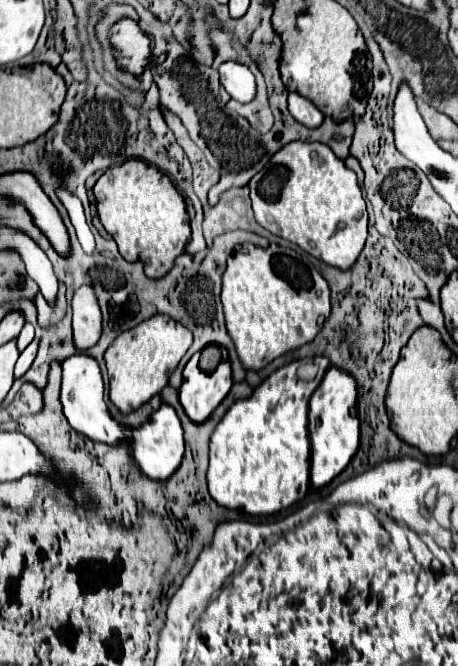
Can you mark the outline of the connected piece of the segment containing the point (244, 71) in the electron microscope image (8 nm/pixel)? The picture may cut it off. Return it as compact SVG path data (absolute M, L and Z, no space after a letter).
M226 61L218 69L220 83L240 103L250 103L256 97L256 77L254 73L236 61Z

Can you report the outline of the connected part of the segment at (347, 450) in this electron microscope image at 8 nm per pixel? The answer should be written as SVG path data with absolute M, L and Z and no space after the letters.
M330 367L320 383L320 387L314 391L310 399L310 441L312 441L312 487L324 487L328 485L338 473L346 469L350 459L358 451L360 443L360 421L358 415L352 411L358 401L358 389L356 389L356 379L338 369Z

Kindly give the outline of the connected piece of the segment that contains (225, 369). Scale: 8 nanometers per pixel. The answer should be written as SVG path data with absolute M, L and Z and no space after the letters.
M192 359L190 365L184 369L180 403L192 421L204 423L212 415L212 411L220 405L220 401L228 395L232 387L232 369L230 369L230 361L222 361L216 367L216 371L202 373L200 367L194 365L194 361L196 359Z

